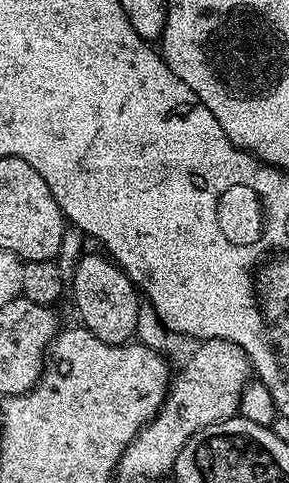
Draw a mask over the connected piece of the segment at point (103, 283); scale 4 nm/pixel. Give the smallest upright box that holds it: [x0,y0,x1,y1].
[69,255,141,344]

